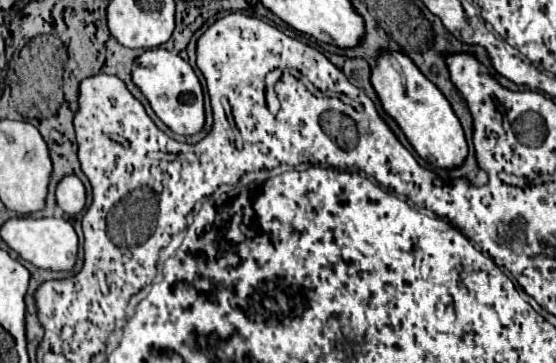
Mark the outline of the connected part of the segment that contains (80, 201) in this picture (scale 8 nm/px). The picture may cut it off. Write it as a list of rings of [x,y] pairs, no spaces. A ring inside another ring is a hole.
[[[65,175],[55,189],[57,205],[69,213],[75,215],[85,207],[85,187],[77,175]]]

